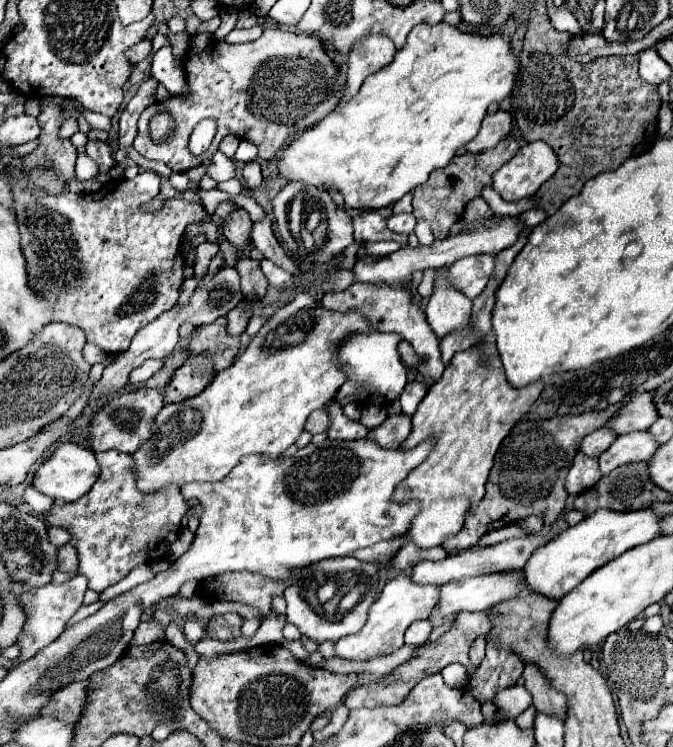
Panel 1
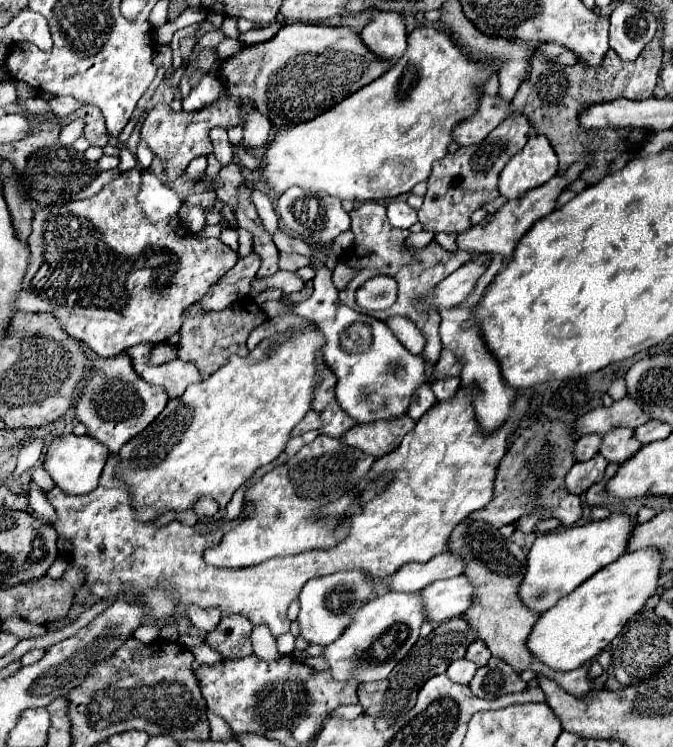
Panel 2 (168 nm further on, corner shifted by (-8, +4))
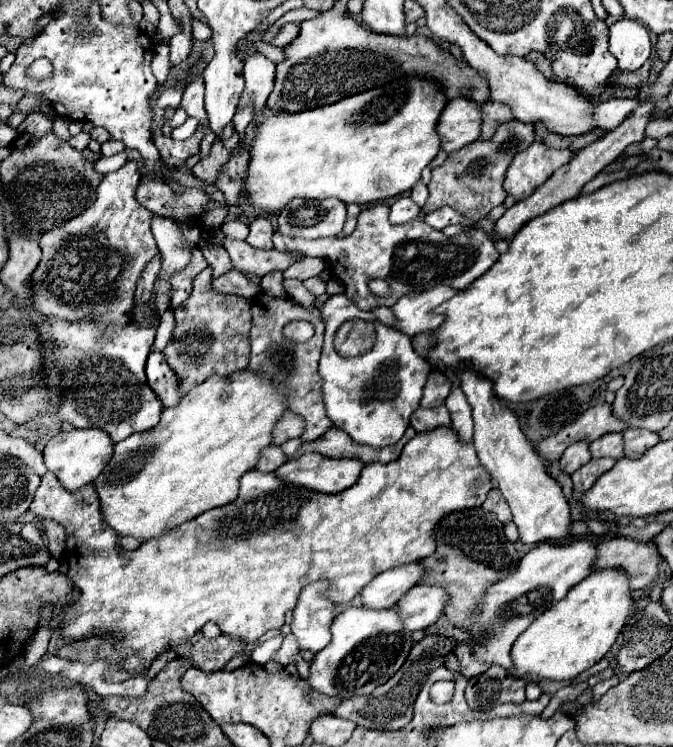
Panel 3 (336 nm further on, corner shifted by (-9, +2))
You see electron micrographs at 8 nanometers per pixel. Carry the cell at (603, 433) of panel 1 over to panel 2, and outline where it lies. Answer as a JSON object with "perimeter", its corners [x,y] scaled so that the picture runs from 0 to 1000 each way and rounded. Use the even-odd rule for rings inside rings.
{"perimeter":[[[869,581],[863,584],[857,592],[854,592],[854,600],[851,600],[851,610],[854,616],[866,618],[866,616],[878,616],[887,602],[890,602],[890,594],[893,594],[893,584],[890,581]]]}

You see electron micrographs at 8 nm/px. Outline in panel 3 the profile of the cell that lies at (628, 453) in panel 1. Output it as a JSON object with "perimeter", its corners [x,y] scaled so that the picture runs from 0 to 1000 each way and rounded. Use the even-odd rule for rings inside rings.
{"perimeter":[[[909,578],[909,581],[897,581],[895,586],[877,592],[877,608],[883,613],[924,613],[927,610],[927,584],[921,578]]]}

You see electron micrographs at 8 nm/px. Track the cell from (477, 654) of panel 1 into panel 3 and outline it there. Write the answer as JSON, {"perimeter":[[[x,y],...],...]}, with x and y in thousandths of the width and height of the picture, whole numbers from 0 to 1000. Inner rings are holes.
{"perimeter":[[[684,862],[681,870],[686,870],[686,873],[681,873],[681,878],[684,878],[684,889],[686,889],[686,902],[689,902],[692,908],[701,908],[701,905],[716,902],[716,900],[725,897],[725,889],[722,889],[722,886],[713,886],[713,884],[698,873],[695,865]]]}

